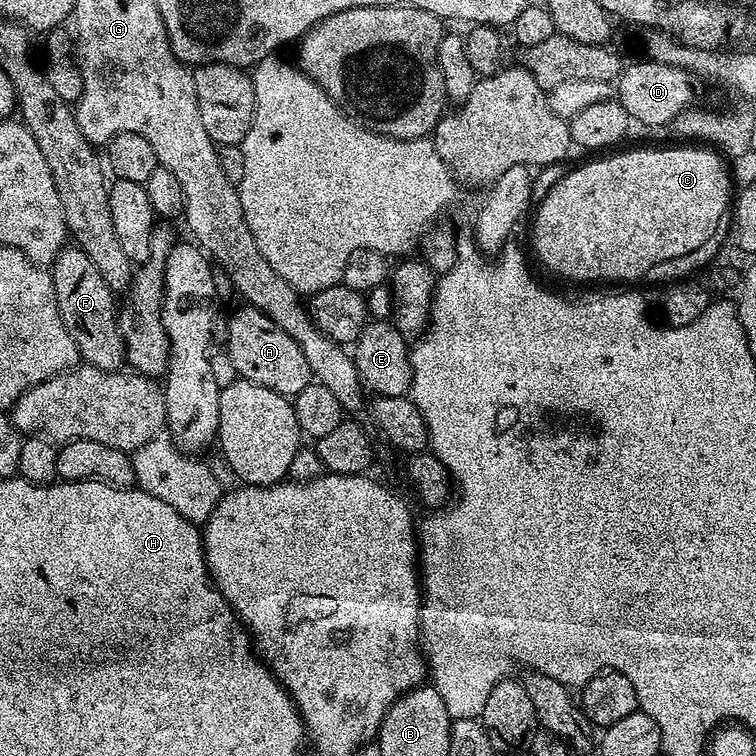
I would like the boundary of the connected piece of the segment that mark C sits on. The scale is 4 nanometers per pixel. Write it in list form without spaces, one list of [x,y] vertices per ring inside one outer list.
[[[632,146],[629,152],[620,152],[621,150],[613,151],[611,154],[604,154],[601,160],[592,160],[589,164],[584,164],[581,168],[576,168],[573,172],[568,172],[548,193],[544,196],[544,201],[540,204],[540,209],[536,212],[536,225],[532,228],[532,244],[536,247],[536,256],[553,272],[556,276],[561,276],[564,280],[636,280],[639,278],[647,277],[650,266],[658,266],[658,262],[666,262],[666,258],[679,258],[681,254],[690,254],[690,250],[698,250],[698,246],[702,246],[702,242],[706,242],[706,238],[710,238],[710,234],[714,234],[716,228],[721,227],[722,221],[720,219],[724,216],[724,211],[729,211],[730,208],[730,197],[734,192],[734,184],[730,179],[729,169],[726,164],[723,164],[718,157],[712,152],[707,152],[707,147],[696,146],[700,148],[642,148],[646,146]]]

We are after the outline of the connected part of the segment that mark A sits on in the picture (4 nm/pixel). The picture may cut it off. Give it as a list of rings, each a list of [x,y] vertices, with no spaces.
[[[240,306],[229,318],[226,351],[230,362],[234,362],[234,370],[239,379],[266,386],[289,398],[295,398],[313,379],[306,354],[302,354],[298,342],[294,342],[294,338],[290,338],[282,326],[251,306]]]

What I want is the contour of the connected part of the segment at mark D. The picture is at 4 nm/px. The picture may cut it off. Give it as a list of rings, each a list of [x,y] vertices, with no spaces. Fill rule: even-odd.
[[[643,58],[637,64],[629,63],[615,81],[614,92],[620,105],[628,116],[646,122],[651,130],[658,130],[663,124],[671,125],[676,117],[690,108],[692,100],[692,83],[694,77],[685,68],[666,66],[662,62],[654,62],[651,58]]]

